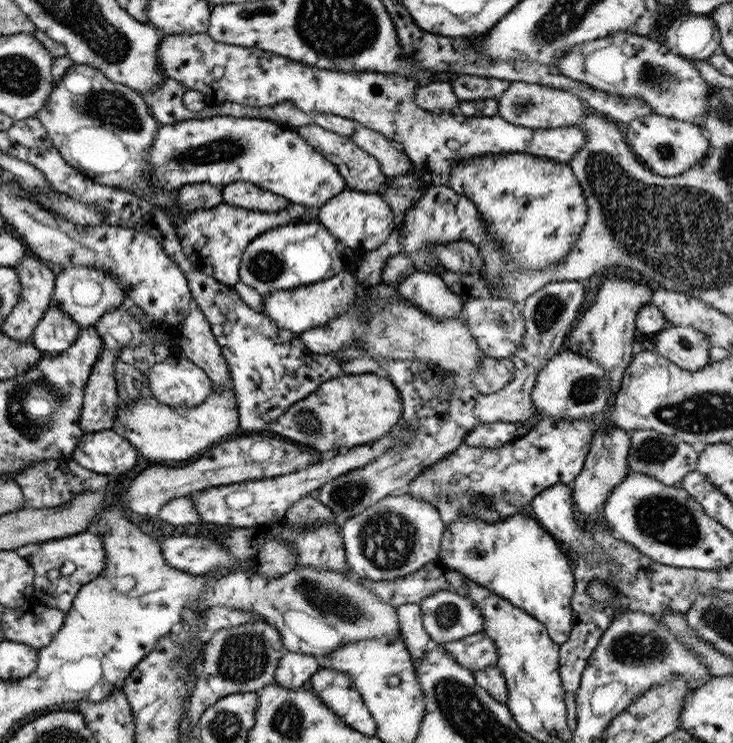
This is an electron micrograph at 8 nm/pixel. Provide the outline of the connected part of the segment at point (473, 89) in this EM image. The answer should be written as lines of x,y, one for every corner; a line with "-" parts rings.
455,74
450,78
450,85
459,102
476,101
498,97
510,85
510,81

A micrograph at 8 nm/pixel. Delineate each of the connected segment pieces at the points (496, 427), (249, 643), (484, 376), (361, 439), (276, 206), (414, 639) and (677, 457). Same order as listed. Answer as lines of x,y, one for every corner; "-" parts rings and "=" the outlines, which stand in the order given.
490,422
472,428
462,442
474,447
495,448
519,437
513,423
=
263,620
218,630
205,642
203,650
203,662
200,664
200,673
189,698
187,720
184,721
189,727
195,726
201,713
223,696
256,691
273,683
277,661
286,653
278,632
=
486,357
477,371
471,373
470,381
479,394
491,394
501,390
512,379
513,371
512,360
=
342,374
322,382
313,392
291,403
267,426
269,435
308,450
350,449
382,437
399,422
401,401
397,389
387,378
376,374
=
235,181
221,186
222,202
229,206
257,212
279,212
288,205
286,198
271,194
250,182
=
415,603
400,604
396,606
396,617
400,628
400,638
412,662
417,664
424,656
424,652
435,644
423,628
420,608
=
632,430
629,432
629,450
627,453
628,472
640,472
653,476
665,486
678,485
682,476
695,470
698,454
690,444
681,442
673,436
654,430

